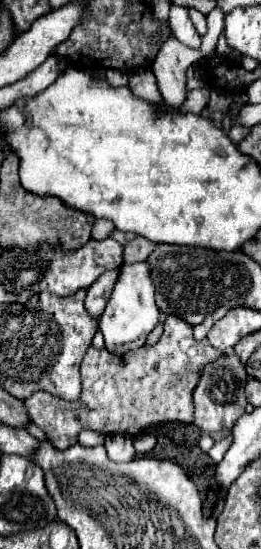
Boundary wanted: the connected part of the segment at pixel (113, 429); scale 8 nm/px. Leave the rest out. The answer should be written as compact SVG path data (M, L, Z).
M168 316L164 334L154 346L140 346L122 356L116 356L106 348L90 346L80 366L82 396L76 402L58 402L50 392L34 392L24 400L24 406L30 420L58 450L76 444L82 430L92 430L102 436L136 436L160 422L188 424L194 420L192 394L202 372L200 366L206 366L206 362L214 362L214 358L220 356L224 356L224 352L210 346L208 340L194 340L190 324Z

